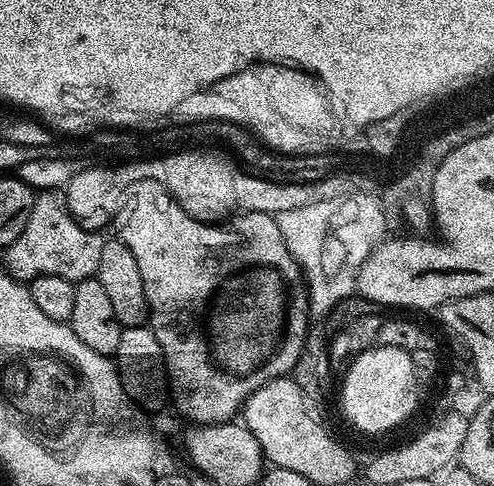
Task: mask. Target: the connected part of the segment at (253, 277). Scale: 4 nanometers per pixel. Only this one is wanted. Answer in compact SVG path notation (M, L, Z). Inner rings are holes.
M255 267L249 272L250 279L234 291L234 296L214 315L214 324L208 327L208 342L215 363L222 369L246 367L249 363L261 364L262 350L270 339L273 327L281 328L284 323L284 280L277 271L269 267Z

